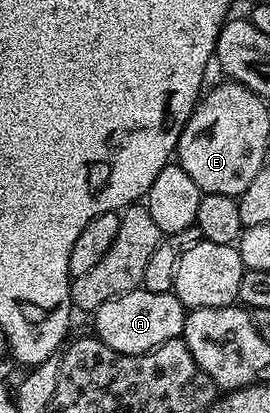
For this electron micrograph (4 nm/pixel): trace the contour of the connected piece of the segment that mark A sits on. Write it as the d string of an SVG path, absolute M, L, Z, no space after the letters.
M142 288L130 290L113 300L105 300L93 311L95 330L100 342L122 354L147 354L161 344L180 337L188 311L173 292L149 292Z

